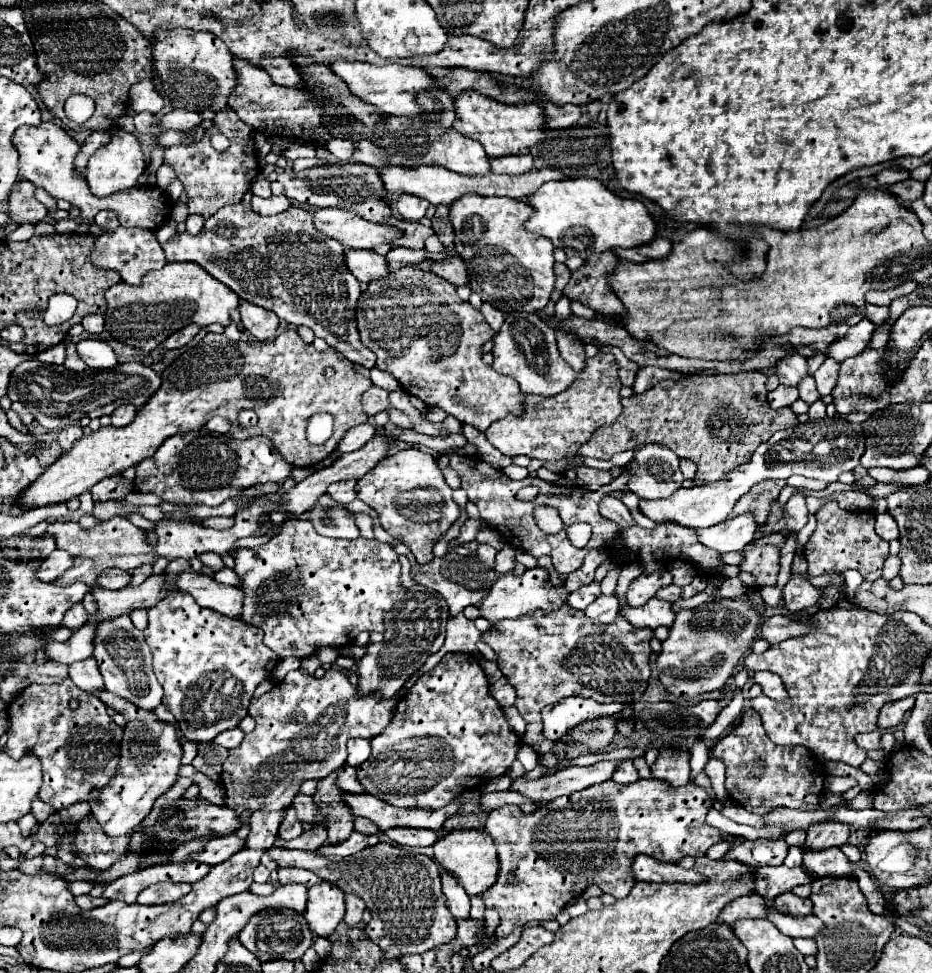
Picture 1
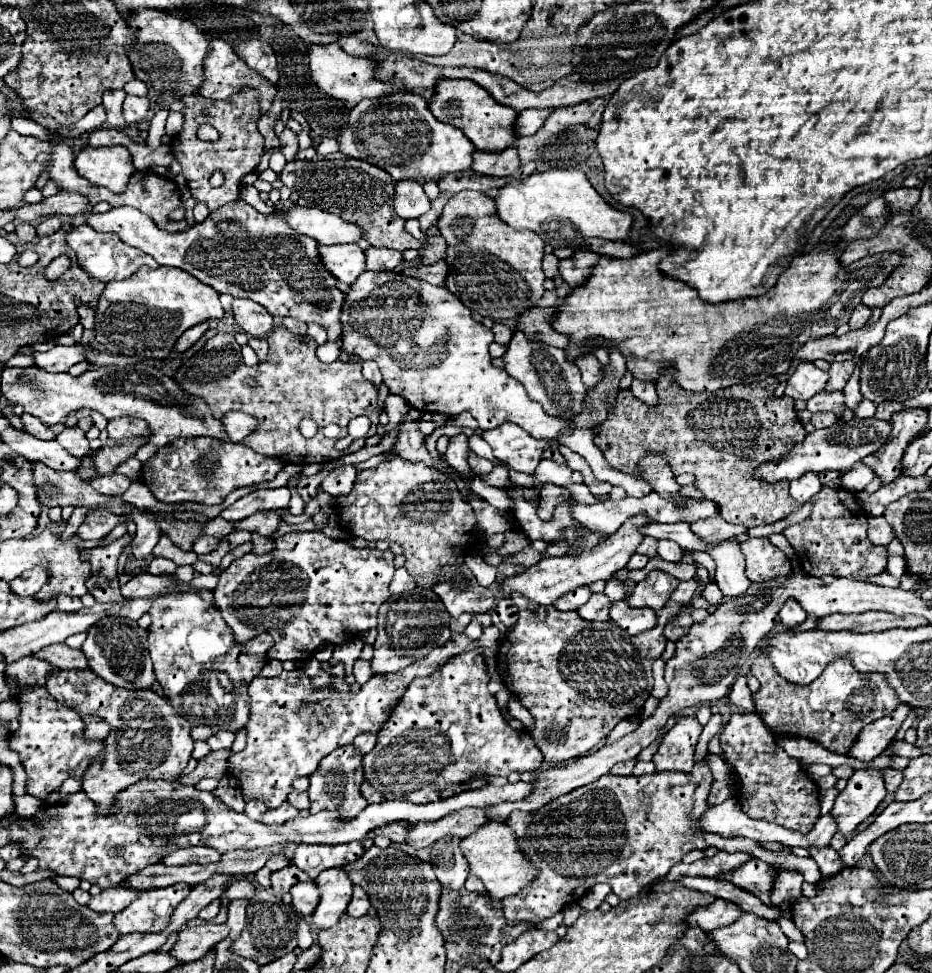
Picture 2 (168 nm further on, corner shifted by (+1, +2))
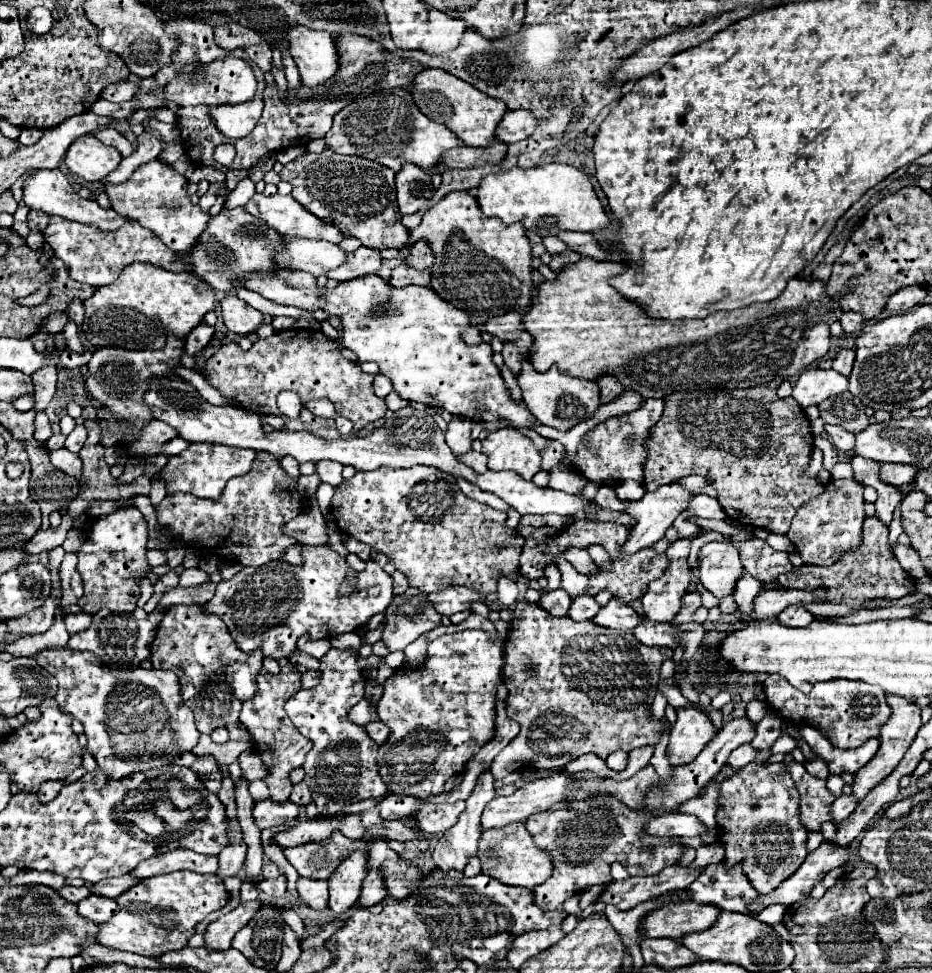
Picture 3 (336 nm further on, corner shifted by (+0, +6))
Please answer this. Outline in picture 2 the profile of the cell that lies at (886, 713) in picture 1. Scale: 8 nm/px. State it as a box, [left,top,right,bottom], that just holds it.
[849,703,911,761]

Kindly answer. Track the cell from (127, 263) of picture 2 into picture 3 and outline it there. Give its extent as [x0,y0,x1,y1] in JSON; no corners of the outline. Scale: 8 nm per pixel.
[42,217,194,287]

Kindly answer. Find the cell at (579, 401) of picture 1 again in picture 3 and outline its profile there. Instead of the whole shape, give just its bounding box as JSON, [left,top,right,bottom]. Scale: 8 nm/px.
[482,429,540,479]

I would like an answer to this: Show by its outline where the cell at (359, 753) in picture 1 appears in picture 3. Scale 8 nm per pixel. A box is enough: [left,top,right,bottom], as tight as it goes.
[366,721,390,745]

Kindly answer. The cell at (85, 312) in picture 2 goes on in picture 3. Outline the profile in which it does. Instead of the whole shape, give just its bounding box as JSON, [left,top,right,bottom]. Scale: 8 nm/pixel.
[66,299,84,325]

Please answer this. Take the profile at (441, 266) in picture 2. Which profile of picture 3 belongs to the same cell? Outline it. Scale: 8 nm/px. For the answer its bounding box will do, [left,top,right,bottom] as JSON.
[388,263,430,287]

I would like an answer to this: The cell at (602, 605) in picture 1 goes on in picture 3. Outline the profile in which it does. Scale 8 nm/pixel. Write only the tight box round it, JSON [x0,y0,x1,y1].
[568,595,600,621]

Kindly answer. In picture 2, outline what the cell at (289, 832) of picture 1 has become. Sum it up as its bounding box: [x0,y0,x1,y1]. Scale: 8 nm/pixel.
[261,803,299,825]

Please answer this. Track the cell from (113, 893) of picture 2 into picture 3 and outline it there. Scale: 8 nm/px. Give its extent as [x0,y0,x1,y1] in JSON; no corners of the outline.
[78,895,118,925]

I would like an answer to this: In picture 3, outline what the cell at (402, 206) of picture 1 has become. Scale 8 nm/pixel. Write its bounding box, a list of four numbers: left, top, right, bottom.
[396,163,434,215]

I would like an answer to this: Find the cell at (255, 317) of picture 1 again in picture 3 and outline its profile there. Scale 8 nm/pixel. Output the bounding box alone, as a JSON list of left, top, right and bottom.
[220,295,262,335]

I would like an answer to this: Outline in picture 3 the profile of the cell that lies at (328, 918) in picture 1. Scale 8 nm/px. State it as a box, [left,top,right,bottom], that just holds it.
[330,851,368,913]

